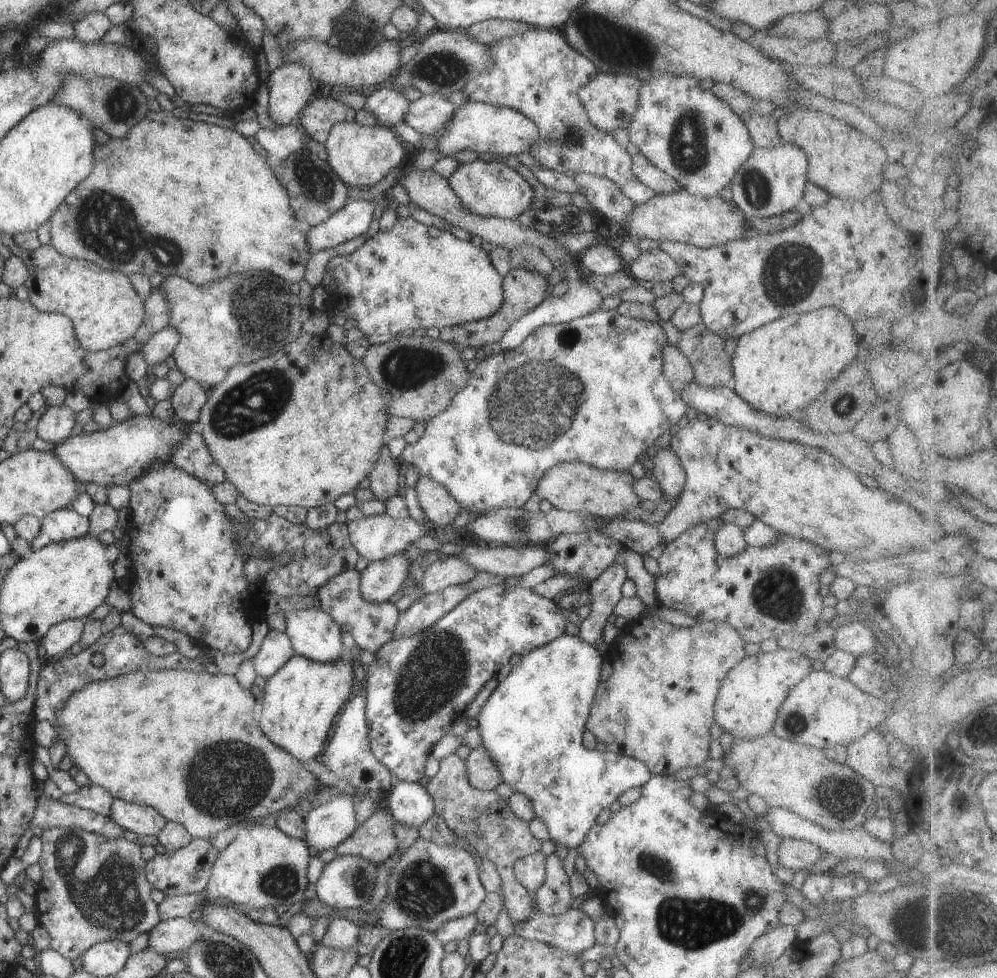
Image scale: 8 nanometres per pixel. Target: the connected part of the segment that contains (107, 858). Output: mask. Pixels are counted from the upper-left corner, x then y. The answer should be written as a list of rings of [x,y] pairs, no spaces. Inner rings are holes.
[[[54,827],[43,831],[41,834],[41,840],[43,844],[42,855],[39,858],[39,863],[43,872],[43,877],[40,882],[40,887],[37,890],[36,895],[36,917],[39,924],[42,924],[44,928],[50,934],[52,941],[49,948],[59,952],[64,958],[69,961],[78,958],[79,955],[84,954],[90,946],[98,944],[98,942],[120,940],[122,942],[130,942],[134,940],[138,935],[149,932],[154,926],[160,924],[161,918],[157,904],[152,900],[150,896],[152,892],[152,886],[146,878],[146,861],[140,855],[140,846],[137,842],[128,841],[124,837],[122,838],[106,838],[106,836],[98,836],[94,832],[88,832],[80,828],[64,828]]]

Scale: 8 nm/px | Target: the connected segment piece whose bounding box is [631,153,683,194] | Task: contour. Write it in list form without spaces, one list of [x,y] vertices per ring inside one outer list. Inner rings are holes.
[[[638,153],[632,157],[631,168],[634,176],[657,194],[672,194],[672,192],[683,189],[680,182],[674,180],[666,172],[658,170],[643,153]]]

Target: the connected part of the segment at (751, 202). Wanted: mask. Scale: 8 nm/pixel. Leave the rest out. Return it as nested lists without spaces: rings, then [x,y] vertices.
[[[783,143],[774,148],[754,148],[750,158],[736,170],[736,176],[730,182],[733,202],[745,214],[745,218],[768,218],[803,206],[803,192],[806,184],[806,152],[796,144]]]

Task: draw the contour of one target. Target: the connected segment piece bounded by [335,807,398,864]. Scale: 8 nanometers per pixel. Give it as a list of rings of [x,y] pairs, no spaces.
[[[386,807],[378,809],[335,848],[337,856],[360,856],[374,864],[384,863],[398,848],[396,825],[398,822]]]

